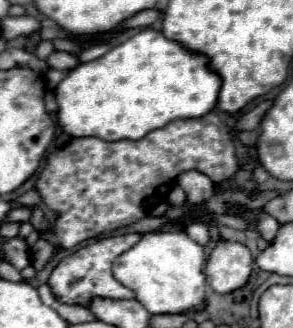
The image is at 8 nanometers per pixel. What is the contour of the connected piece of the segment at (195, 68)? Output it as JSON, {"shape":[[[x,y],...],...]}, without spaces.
{"shape":[[[147,28],[111,48],[105,56],[91,62],[83,62],[77,68],[69,70],[69,74],[55,88],[55,100],[59,104],[57,124],[65,134],[73,138],[93,136],[107,142],[123,138],[139,140],[147,132],[163,128],[173,120],[205,116],[215,108],[219,88],[221,88],[221,78],[207,68],[205,56],[191,54],[185,48],[181,48],[181,44],[167,40],[161,32]]]}

